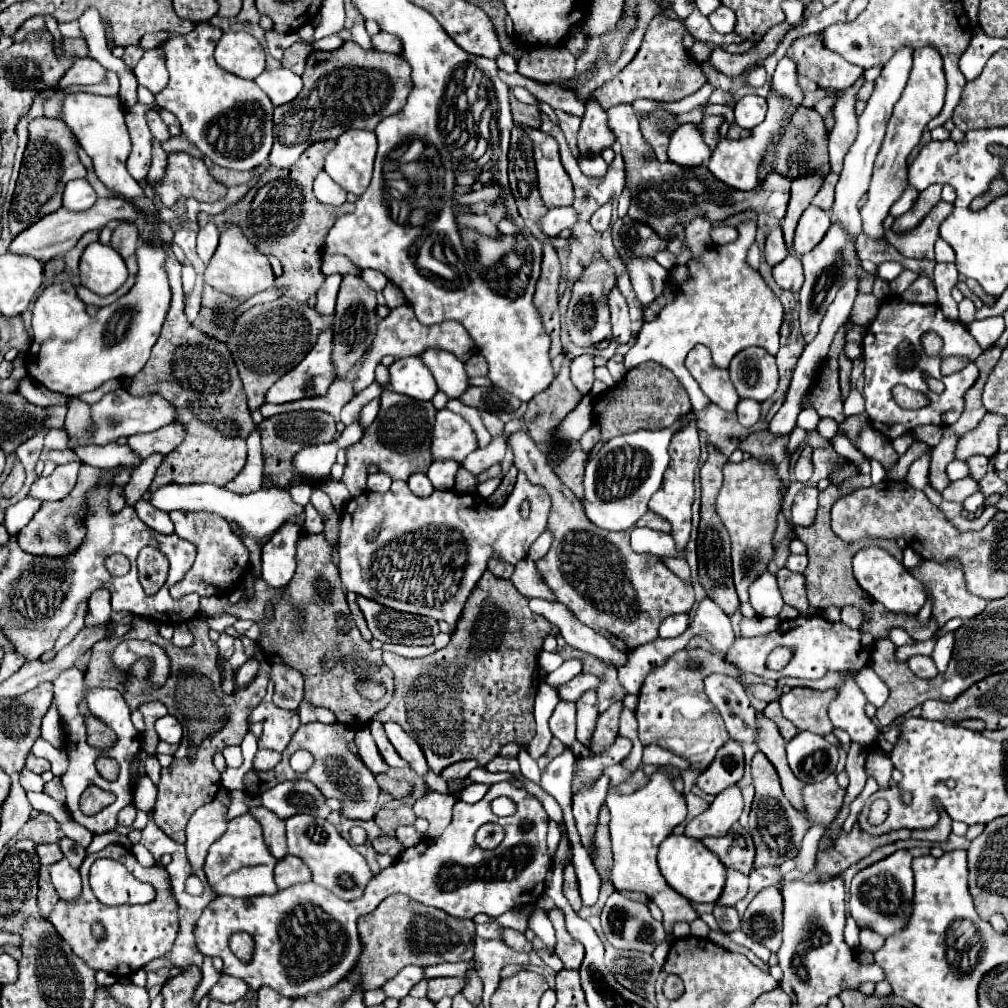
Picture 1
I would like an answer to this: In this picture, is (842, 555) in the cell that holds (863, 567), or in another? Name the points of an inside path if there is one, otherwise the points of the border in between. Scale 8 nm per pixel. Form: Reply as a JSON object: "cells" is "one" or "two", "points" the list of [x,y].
{"cells":"two","points":[[876,544],[862,548],[854,556],[853,573],[858,584],[861,584],[862,588],[870,593],[870,596],[873,596],[881,603]]}

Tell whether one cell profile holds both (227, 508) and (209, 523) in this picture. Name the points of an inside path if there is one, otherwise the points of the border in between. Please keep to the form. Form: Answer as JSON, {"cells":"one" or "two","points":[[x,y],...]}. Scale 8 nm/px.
{"cells":"two","points":[[169,513],[173,512],[174,510],[206,511],[214,514],[219,514],[220,516],[222,516],[222,518],[225,518],[231,525]]}

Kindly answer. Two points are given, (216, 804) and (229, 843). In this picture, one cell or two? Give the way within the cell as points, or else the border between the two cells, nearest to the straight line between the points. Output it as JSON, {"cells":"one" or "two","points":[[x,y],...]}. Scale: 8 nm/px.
{"cells":"two","points":[[203,868],[210,846],[213,845],[213,843],[216,842],[218,838],[221,838],[224,832],[226,832],[229,821]]}

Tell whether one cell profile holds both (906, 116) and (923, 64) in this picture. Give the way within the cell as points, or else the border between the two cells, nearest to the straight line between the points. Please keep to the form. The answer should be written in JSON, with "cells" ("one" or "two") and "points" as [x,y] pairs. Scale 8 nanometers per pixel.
{"cells":"one","points":[[923,91]]}

